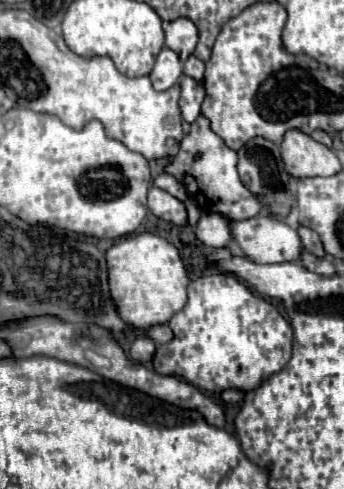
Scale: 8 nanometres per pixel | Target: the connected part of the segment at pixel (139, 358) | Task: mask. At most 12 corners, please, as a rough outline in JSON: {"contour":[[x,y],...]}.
{"contour":[[137,338],[129,356],[139,364],[149,364],[155,344],[151,338]]}

